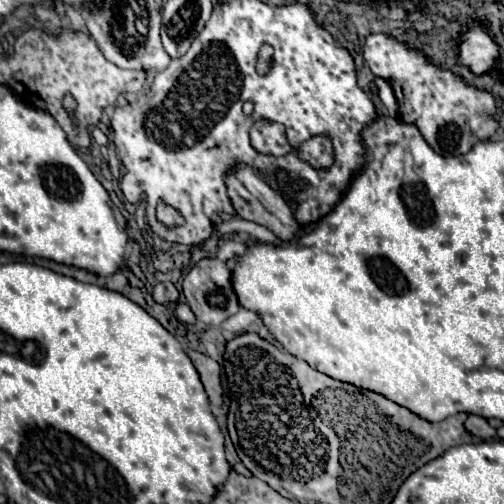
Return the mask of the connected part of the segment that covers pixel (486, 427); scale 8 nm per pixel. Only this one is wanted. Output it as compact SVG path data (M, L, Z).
M470 414L470 416L466 418L466 422L464 422L464 428L466 428L472 436L482 438L482 440L492 440L492 438L496 438L496 430L494 430L494 428L486 422L486 418L482 418L482 416Z

